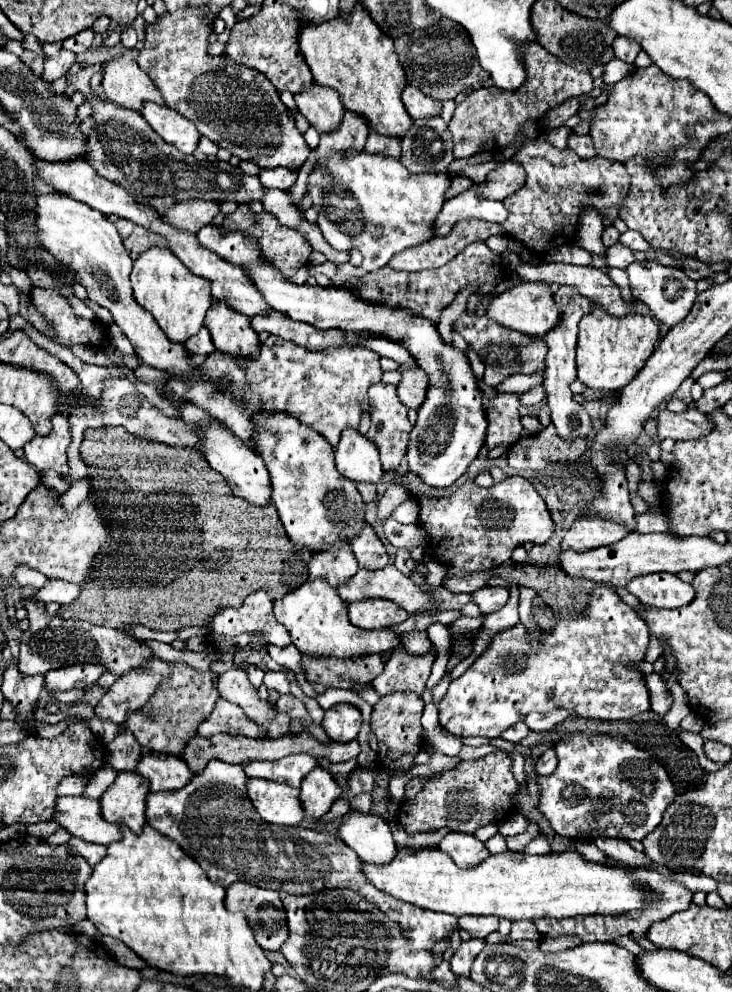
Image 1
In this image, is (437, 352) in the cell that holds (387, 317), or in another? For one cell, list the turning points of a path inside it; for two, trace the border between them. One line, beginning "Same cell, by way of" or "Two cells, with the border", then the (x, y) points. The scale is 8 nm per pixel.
Same cell, by way of (414, 331)

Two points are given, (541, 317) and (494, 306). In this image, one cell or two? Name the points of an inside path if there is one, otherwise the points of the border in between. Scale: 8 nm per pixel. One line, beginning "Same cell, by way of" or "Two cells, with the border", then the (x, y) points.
Same cell, by way of (518, 314)

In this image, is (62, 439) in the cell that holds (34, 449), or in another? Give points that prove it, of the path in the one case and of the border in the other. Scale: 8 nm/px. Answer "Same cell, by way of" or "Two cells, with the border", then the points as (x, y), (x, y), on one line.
Same cell, by way of (37, 452)

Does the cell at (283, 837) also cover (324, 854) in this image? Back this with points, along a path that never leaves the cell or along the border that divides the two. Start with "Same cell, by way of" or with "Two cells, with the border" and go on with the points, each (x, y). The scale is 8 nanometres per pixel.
Same cell, by way of (294, 838)

